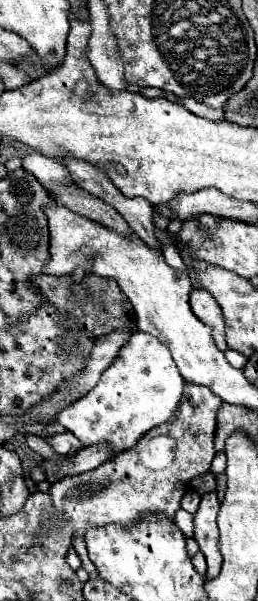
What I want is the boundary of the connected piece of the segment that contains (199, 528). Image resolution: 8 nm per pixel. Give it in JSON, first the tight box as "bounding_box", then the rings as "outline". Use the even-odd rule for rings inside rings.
{"bounding_box":[194,492,222,572],"outline":[[[216,492],[210,494],[202,494],[202,502],[198,512],[194,514],[194,538],[202,550],[202,554],[206,556],[206,564],[208,564],[208,572],[220,572],[222,566],[222,554],[218,548],[218,524],[216,524],[216,516],[218,516],[218,498]]]}

